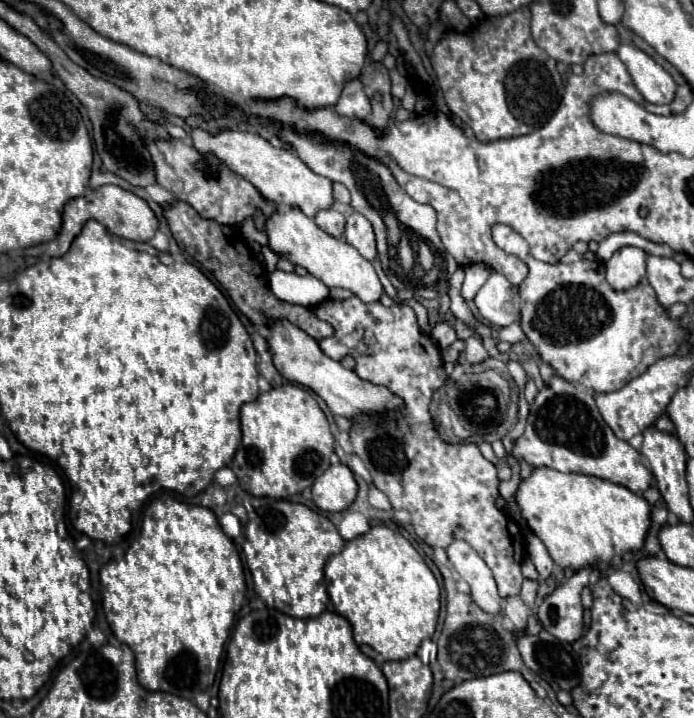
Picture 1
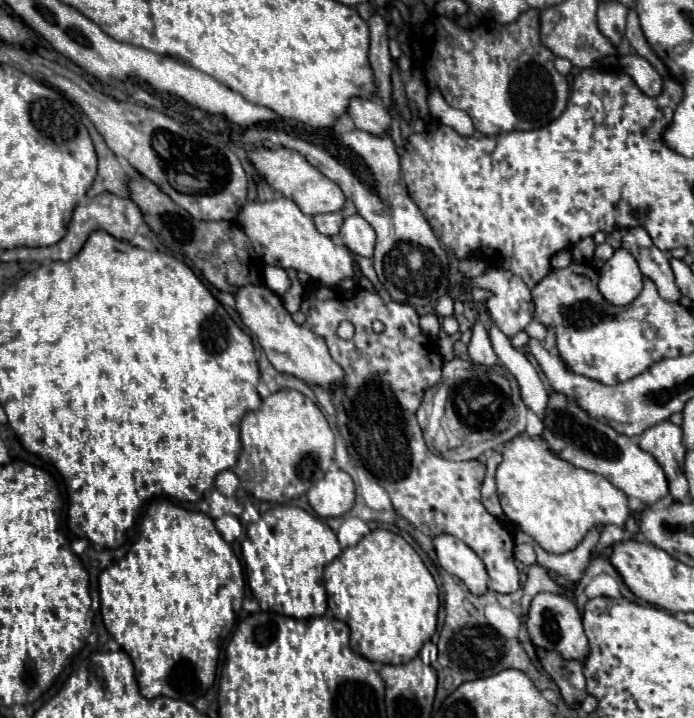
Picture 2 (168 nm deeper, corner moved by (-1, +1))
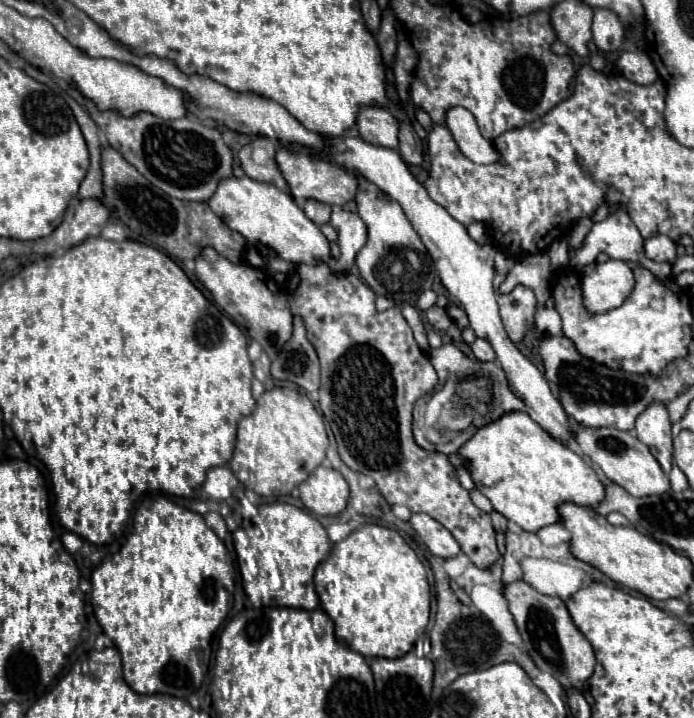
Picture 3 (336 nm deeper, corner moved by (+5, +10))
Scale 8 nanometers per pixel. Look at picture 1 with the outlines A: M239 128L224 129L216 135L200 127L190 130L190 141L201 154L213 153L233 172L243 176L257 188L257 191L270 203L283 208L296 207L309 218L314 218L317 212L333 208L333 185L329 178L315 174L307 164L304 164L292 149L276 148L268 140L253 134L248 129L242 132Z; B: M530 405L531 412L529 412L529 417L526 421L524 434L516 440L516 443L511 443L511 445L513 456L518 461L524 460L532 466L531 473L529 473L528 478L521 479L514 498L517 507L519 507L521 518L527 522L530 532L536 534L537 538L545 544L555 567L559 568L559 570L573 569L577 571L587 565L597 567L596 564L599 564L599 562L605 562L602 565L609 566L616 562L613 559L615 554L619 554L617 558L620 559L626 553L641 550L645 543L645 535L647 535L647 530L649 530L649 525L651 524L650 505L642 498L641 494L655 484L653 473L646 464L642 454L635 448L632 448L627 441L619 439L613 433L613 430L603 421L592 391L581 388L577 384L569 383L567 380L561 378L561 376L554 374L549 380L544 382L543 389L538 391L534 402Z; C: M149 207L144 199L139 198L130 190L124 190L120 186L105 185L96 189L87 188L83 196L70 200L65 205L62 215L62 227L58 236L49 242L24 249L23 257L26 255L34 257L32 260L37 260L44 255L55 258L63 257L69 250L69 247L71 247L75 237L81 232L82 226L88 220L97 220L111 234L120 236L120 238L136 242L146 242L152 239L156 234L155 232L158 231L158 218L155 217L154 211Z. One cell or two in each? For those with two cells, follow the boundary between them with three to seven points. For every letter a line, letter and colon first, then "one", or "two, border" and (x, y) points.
A: one
B: two, border (532, 467), (544, 465), (558, 470), (595, 475), (624, 485), (628, 489), (640, 494)
C: one

